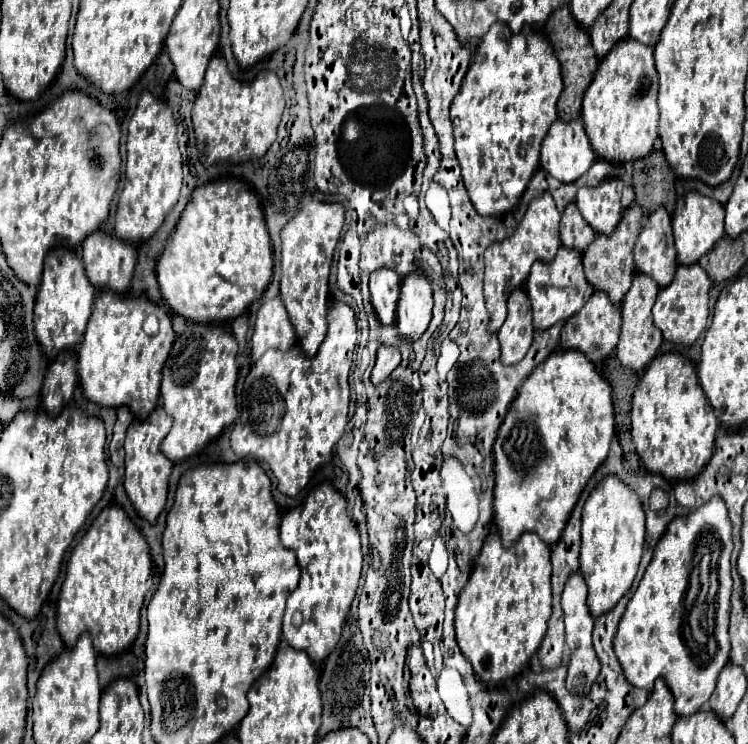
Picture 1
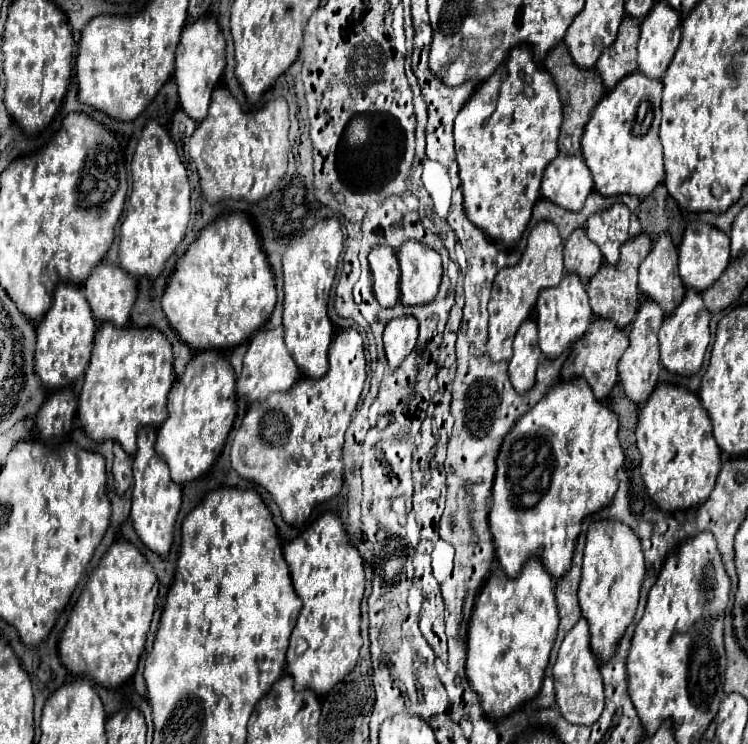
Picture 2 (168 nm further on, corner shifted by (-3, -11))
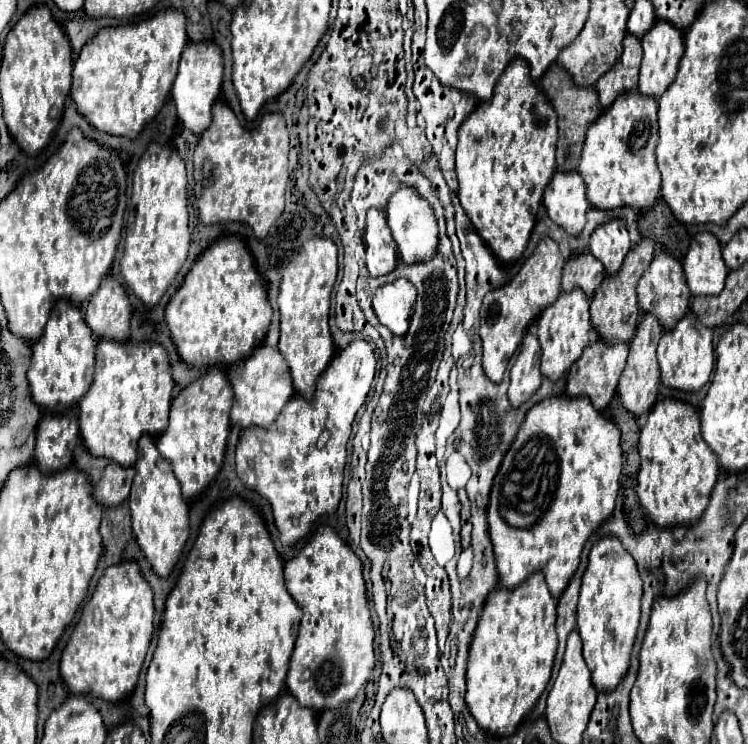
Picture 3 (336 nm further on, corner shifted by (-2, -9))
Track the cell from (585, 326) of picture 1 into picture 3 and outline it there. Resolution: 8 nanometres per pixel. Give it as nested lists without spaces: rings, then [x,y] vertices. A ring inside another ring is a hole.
[[[604,339],[594,341],[592,345],[584,349],[580,359],[574,361],[574,365],[570,367],[568,377],[566,377],[566,393],[590,397],[594,409],[602,411],[616,393],[616,385],[626,365],[626,357],[628,357],[628,343],[608,343]]]

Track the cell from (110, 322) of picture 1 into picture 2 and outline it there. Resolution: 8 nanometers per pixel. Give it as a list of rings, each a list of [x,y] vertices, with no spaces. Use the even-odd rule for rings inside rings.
[[[103,323],[95,335],[91,363],[87,367],[81,395],[79,395],[79,421],[85,435],[93,441],[115,441],[119,443],[127,455],[135,455],[137,451],[137,433],[143,427],[159,427],[167,419],[167,395],[175,383],[173,371],[173,351],[171,343],[157,329],[145,327],[137,329],[129,327],[111,327],[111,323]]]

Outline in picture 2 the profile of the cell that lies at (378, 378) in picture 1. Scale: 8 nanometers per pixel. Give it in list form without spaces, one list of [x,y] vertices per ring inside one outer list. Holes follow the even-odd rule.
[[[403,315],[391,319],[383,331],[383,343],[389,367],[395,369],[411,353],[417,341],[417,319],[413,315]]]

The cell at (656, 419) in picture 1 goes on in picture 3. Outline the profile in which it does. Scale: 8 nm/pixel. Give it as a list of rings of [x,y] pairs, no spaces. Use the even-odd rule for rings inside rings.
[[[658,401],[640,429],[638,451],[642,461],[638,471],[638,499],[650,519],[662,529],[698,521],[720,473],[716,453],[702,441],[698,411],[684,401]]]

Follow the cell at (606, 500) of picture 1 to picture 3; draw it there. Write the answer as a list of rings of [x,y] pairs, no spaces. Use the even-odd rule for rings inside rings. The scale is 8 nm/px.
[[[614,535],[598,539],[588,555],[588,567],[582,577],[578,599],[578,633],[584,643],[584,661],[592,671],[598,691],[614,689],[630,663],[632,643],[638,631],[642,599],[642,579],[634,557]]]

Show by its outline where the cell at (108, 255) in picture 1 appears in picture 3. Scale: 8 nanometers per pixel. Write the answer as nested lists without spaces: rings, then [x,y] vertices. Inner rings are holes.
[[[106,275],[100,281],[98,291],[86,303],[86,323],[98,337],[110,337],[116,341],[128,339],[130,331],[130,299],[118,279]]]

